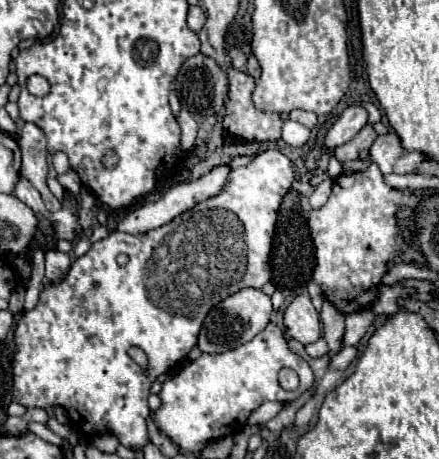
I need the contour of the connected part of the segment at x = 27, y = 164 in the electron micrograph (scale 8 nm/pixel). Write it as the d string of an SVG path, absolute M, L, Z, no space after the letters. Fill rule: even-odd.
M26 123L20 139L18 139L20 151L22 151L22 169L20 173L42 193L42 201L48 211L56 213L62 209L58 199L48 191L46 187L46 175L48 175L48 165L46 165L46 137L40 127L34 123Z

